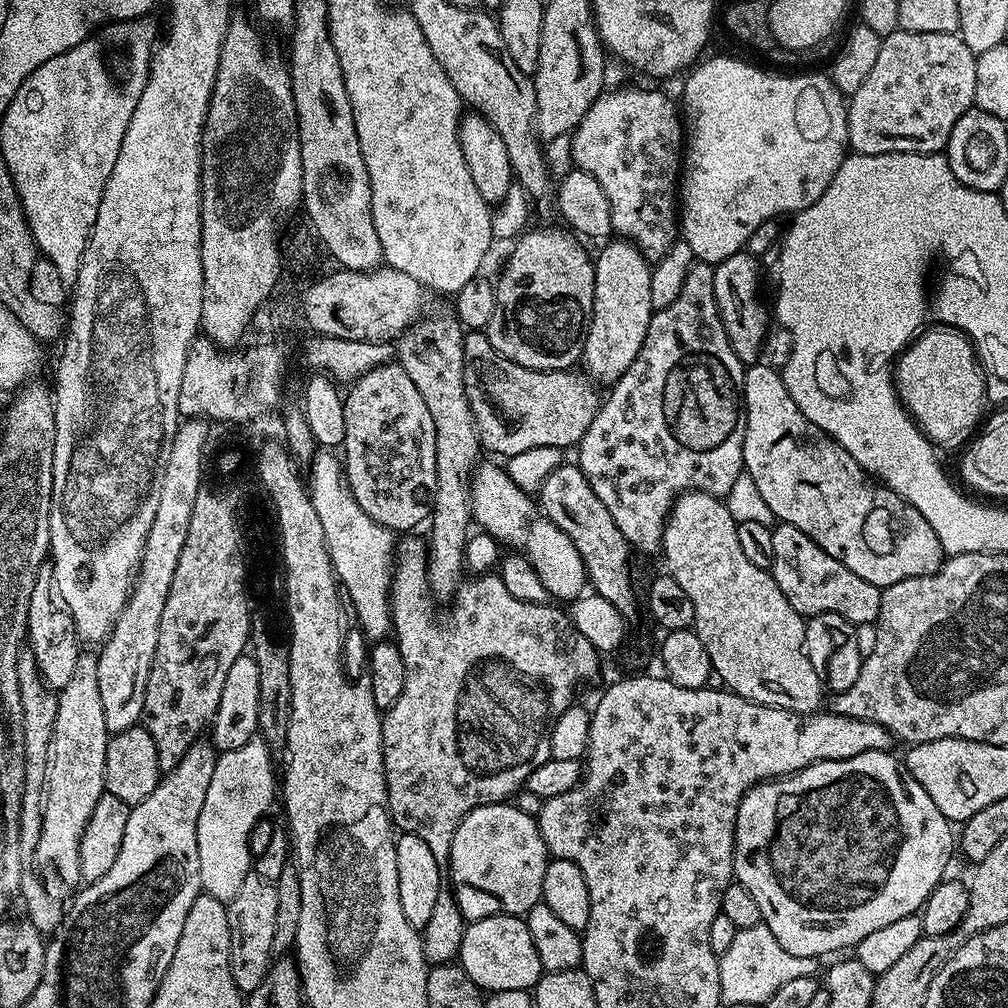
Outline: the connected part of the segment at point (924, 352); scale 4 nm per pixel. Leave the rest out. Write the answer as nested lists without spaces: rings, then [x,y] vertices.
[[[943,322],[935,326],[937,328],[925,327],[901,350],[894,361],[892,385],[896,387],[896,397],[908,409],[908,415],[916,421],[916,427],[932,441],[937,449],[960,450],[971,441],[974,433],[981,427],[982,417],[985,415],[984,379],[986,379],[986,373],[979,356],[976,355],[972,341],[960,329],[955,328],[953,324]]]

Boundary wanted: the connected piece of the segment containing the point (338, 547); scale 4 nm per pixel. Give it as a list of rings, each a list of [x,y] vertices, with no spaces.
[[[317,451],[316,455],[313,456],[310,461],[310,467],[312,467],[312,469],[309,470],[308,476],[306,472],[306,487],[312,497],[312,505],[314,506],[314,510],[318,510],[318,518],[322,518],[322,530],[326,534],[326,546],[328,547],[328,552],[332,555],[332,569],[336,572],[336,579],[342,585],[347,599],[348,596],[350,599],[352,599],[352,604],[354,607],[356,607],[357,614],[360,615],[360,624],[362,627],[364,627],[365,634],[370,638],[369,641],[375,642],[377,640],[385,639],[385,637],[389,635],[390,629],[393,627],[392,606],[390,603],[390,580],[386,573],[389,571],[390,557],[394,552],[394,534],[390,529],[382,527],[378,522],[374,522],[370,518],[370,514],[366,514],[366,510],[362,510],[362,506],[358,506],[358,502],[354,498],[354,494],[350,489],[348,489],[348,482],[344,475],[344,469],[342,467],[341,461],[337,459],[337,457],[335,460],[335,458],[332,456],[335,455],[333,455],[331,451]]]

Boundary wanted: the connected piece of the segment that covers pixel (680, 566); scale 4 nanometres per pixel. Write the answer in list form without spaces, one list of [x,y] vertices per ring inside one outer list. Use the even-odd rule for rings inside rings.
[[[683,492],[676,499],[675,504],[672,505],[672,515],[669,516],[668,523],[664,526],[662,557],[664,556],[665,562],[668,563],[667,575],[672,576],[674,582],[678,582],[678,586],[682,586],[682,590],[686,590],[690,602],[694,602],[694,631],[698,634],[698,638],[702,638],[702,646],[706,646],[706,654],[710,654],[713,673],[718,677],[718,680],[720,676],[721,681],[719,680],[719,683],[727,691],[736,692],[742,698],[746,698],[755,704],[765,704],[771,708],[785,708],[787,712],[815,713],[821,707],[820,692],[822,693],[822,685],[818,674],[814,674],[814,666],[810,666],[810,658],[804,649],[805,617],[800,616],[798,610],[794,610],[794,606],[790,606],[790,602],[786,602],[786,594],[782,594],[782,590],[778,590],[778,582],[774,582],[771,571],[767,568],[754,566],[754,562],[749,562],[746,559],[746,554],[742,554],[736,525],[736,520],[730,518],[730,510],[724,505],[721,497],[711,496],[705,492]]]

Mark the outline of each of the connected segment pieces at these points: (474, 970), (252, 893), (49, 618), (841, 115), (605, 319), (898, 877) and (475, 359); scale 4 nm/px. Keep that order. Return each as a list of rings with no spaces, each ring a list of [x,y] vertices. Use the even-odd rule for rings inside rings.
[[[487,916],[473,920],[464,929],[458,963],[485,993],[498,990],[532,990],[544,972],[530,938],[527,919],[518,916]]]
[[[250,874],[244,879],[242,886],[238,886],[238,894],[227,901],[226,907],[230,926],[230,974],[240,993],[247,994],[260,985],[274,963],[274,922],[278,915],[275,883]]]
[[[48,566],[42,567],[36,575],[36,585],[30,594],[26,648],[34,654],[34,662],[44,683],[53,690],[64,688],[66,682],[70,682],[74,666],[78,666],[78,658],[82,655],[72,612],[57,594],[56,585],[52,583],[52,569]]]
[[[716,56],[713,60],[706,60],[687,73],[688,81],[684,84],[682,123],[685,138],[682,149],[682,211],[678,216],[678,228],[682,233],[683,240],[690,242],[690,250],[694,250],[697,261],[715,266],[721,264],[726,258],[730,258],[734,253],[741,251],[751,234],[758,229],[758,226],[761,226],[762,222],[801,212],[803,208],[818,202],[818,198],[822,198],[826,186],[830,186],[838,166],[849,151],[848,109],[845,97],[832,85],[832,81],[827,75],[775,76],[774,73],[763,72],[762,69],[755,68],[754,65],[747,64],[744,60],[731,60],[728,56]]]
[[[623,238],[609,239],[601,248],[604,249],[598,254],[595,253],[594,256],[596,265],[594,302],[592,303],[592,317],[588,323],[588,330],[584,334],[582,368],[593,381],[611,386],[622,378],[622,374],[626,374],[626,370],[630,370],[634,358],[638,358],[638,354],[646,342],[646,334],[650,330],[654,311],[650,302],[652,264],[636,249],[635,244]]]
[[[891,751],[863,752],[854,758],[845,760],[827,760],[811,764],[800,772],[793,772],[790,776],[782,776],[775,780],[765,780],[762,784],[755,784],[742,799],[736,815],[736,832],[733,834],[734,850],[732,851],[732,875],[735,883],[743,888],[758,902],[760,919],[778,938],[782,950],[790,950],[790,954],[799,956],[815,956],[823,958],[827,952],[840,952],[843,948],[855,949],[866,934],[878,930],[881,926],[890,926],[890,922],[898,922],[898,918],[915,916],[924,907],[931,894],[941,880],[945,879],[948,863],[954,856],[954,824],[947,820],[934,806],[930,794],[922,790],[922,786],[906,771],[899,759],[892,757]]]
[[[472,330],[465,335],[464,354],[467,360],[466,372],[470,377],[468,401],[472,407],[472,417],[476,420],[480,447],[485,453],[497,452],[501,458],[507,458],[522,454],[522,450],[530,450],[534,446],[554,446],[568,450],[571,444],[572,447],[579,445],[586,430],[590,430],[590,422],[594,422],[598,414],[602,396],[596,393],[597,385],[583,371],[540,372],[536,368],[518,366],[518,362],[510,362],[505,356],[500,356],[494,346],[490,346],[487,331],[484,330]]]

